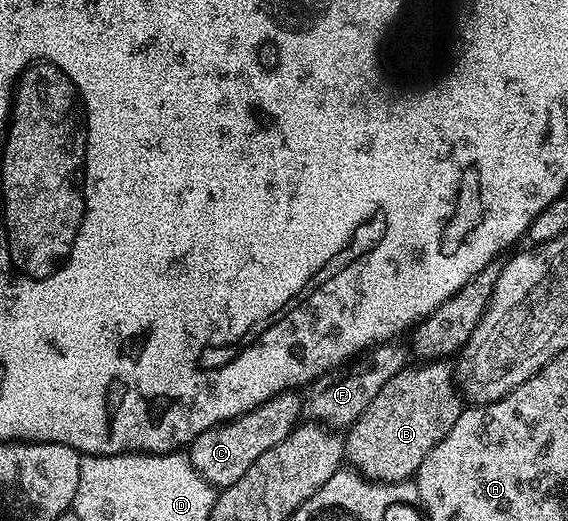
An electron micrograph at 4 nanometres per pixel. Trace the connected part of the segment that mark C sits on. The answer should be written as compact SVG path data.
M296 390L284 391L282 395L263 401L263 405L251 409L245 415L199 433L199 437L195 437L187 447L190 463L213 488L224 489L235 485L235 481L239 481L239 477L243 477L243 473L255 465L258 457L263 457L267 449L279 445L279 441L292 433L302 415L302 396Z

